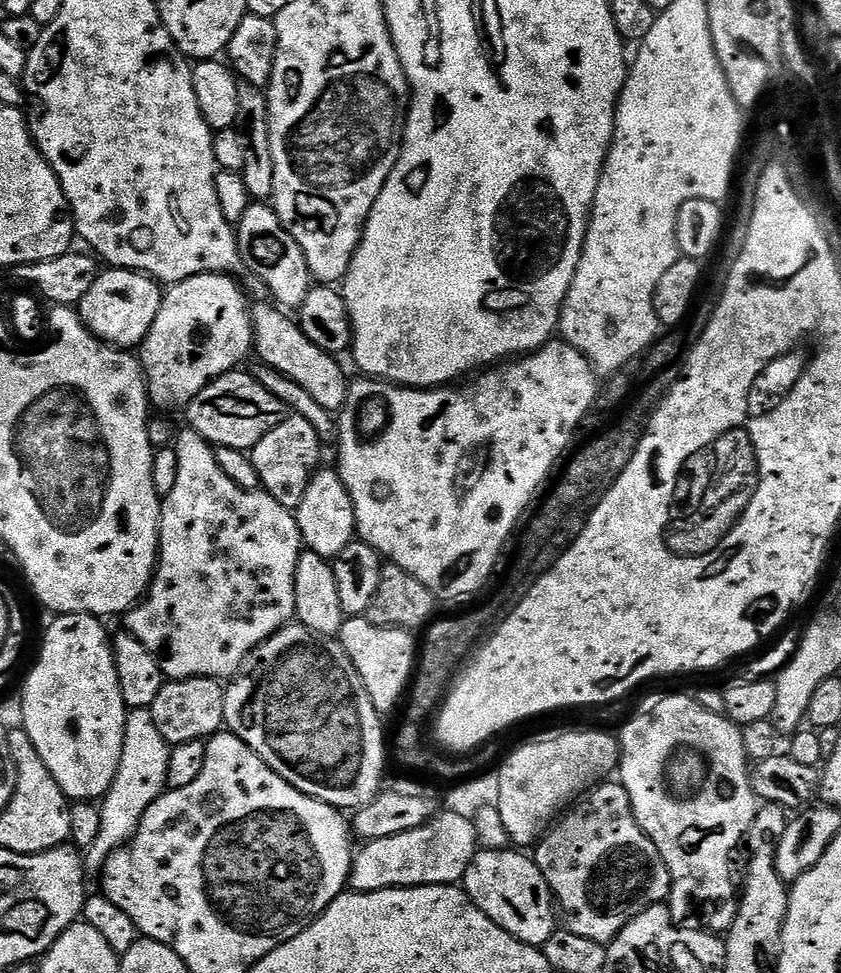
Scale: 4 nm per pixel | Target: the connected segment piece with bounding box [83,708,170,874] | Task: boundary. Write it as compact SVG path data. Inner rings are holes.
M147 708L131 709L124 727L124 745L118 770L114 774L110 790L98 804L102 830L98 830L98 838L94 838L83 857L85 873L99 873L108 855L131 841L146 810L157 798L164 795L168 780L169 751L170 745L162 738L162 734L158 734L158 726L154 726L151 711Z

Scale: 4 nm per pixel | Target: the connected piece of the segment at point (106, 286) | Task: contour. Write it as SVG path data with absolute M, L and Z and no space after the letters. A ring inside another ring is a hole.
M113 268L101 271L94 286L86 290L86 298L78 305L80 320L92 331L97 340L113 345L121 350L136 350L143 344L162 299L162 288L151 276L142 272L132 272L129 268Z

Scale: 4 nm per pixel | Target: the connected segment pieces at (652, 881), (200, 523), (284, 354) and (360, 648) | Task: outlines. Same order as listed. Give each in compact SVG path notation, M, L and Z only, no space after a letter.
M618 782L601 783L571 811L561 815L535 845L534 859L550 886L563 919L564 916L568 919L567 931L605 946L611 944L622 926L626 926L642 909L664 904L672 890L666 862L662 862L662 854L658 854L654 842L650 842L648 835L638 826L630 806L630 794L626 794Z
M191 430L177 431L174 436L174 447L178 454L178 479L174 481L174 490L162 498L160 506L160 551L156 558L156 572L148 585L146 595L140 603L133 606L126 614L126 630L146 650L155 652L160 661L160 669L168 680L189 680L205 676L211 680L223 681L231 678L240 671L242 662L262 642L266 642L278 629L284 627L295 617L296 603L294 602L294 574L298 566L298 558L302 551L300 527L296 521L293 509L278 506L274 498L263 490L247 492L238 487L226 474L222 474L222 466L218 466L213 445L203 440L197 432Z
M271 303L258 304L251 307L253 325L253 347L260 362L278 373L299 384L331 414L343 408L348 393L349 379L346 378L341 366L331 353L314 346L304 334L299 323L286 317L281 309Z
M348 618L339 630L338 640L343 644L344 652L350 658L354 670L360 676L362 686L368 692L370 702L374 702L377 712L387 714L400 700L400 695L405 695L410 681L414 676L414 665L418 660L418 644L412 641L413 633L407 628L379 628L368 621L367 618Z

